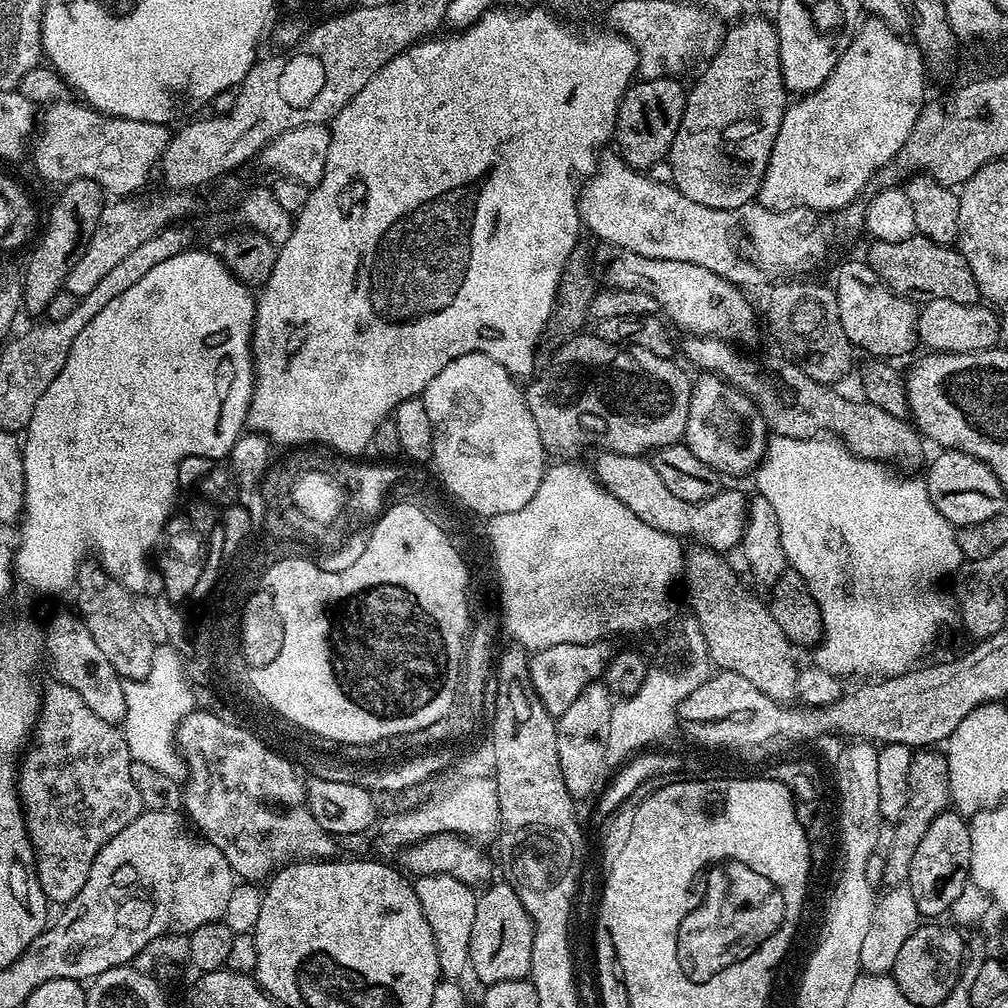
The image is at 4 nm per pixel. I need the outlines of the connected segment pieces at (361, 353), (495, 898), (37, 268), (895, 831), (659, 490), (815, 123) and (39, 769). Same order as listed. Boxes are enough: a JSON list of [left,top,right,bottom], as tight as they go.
[[247,6,638,458],[470,882,533,986],[22,180,106,316],[884,750,952,886],[594,451,749,554],[758,19,926,214],[16,683,145,906]]

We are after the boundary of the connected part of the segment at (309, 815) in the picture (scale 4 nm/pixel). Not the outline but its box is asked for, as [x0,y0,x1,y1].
[175,710,337,881]

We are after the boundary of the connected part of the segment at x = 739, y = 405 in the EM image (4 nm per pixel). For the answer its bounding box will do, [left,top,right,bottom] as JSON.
[683,374,770,474]

